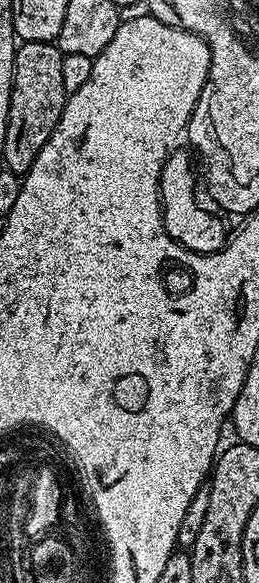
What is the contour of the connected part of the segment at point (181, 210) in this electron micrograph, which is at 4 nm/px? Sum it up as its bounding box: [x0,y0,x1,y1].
[159,152,226,255]

